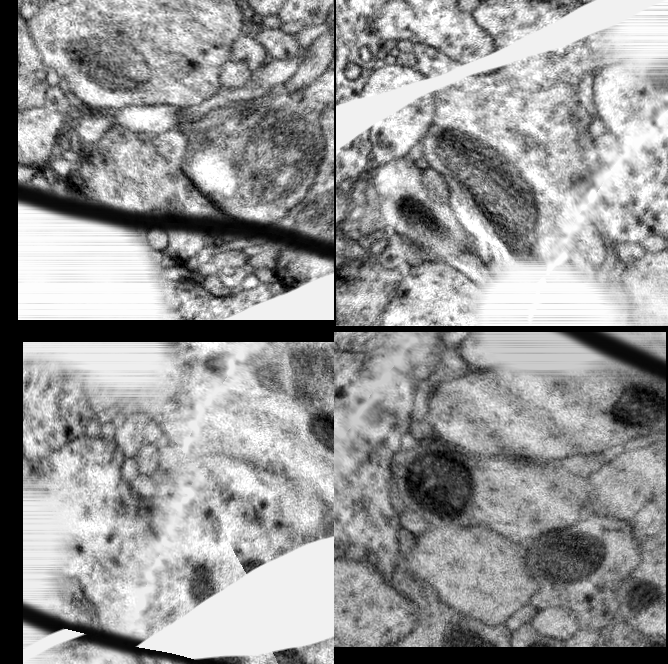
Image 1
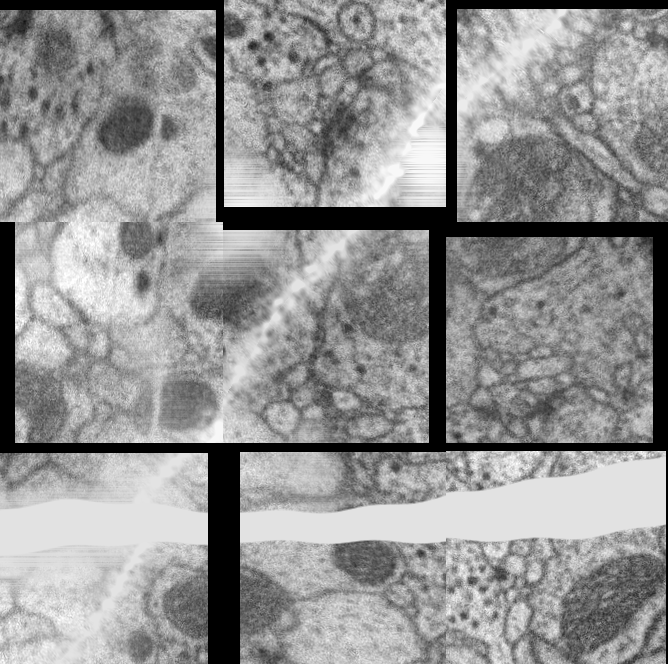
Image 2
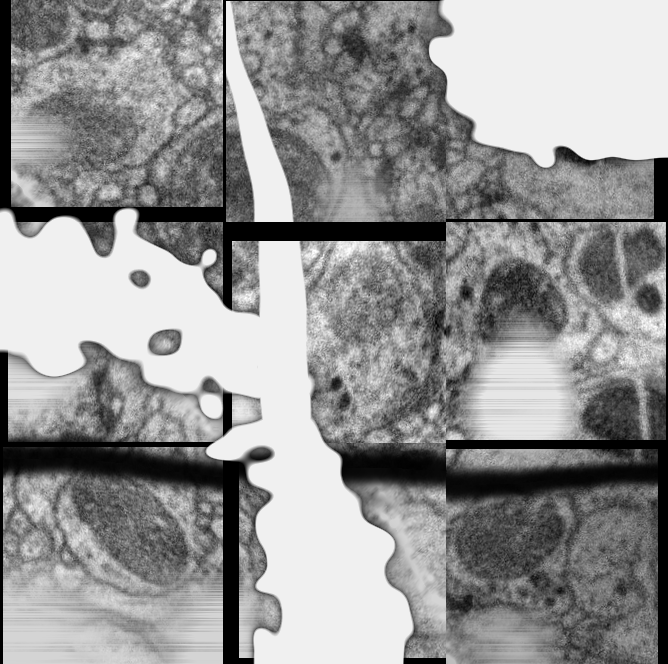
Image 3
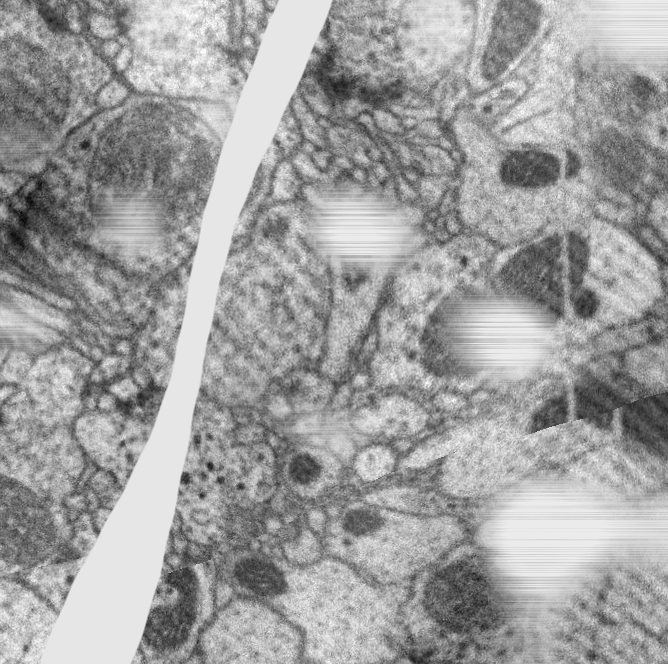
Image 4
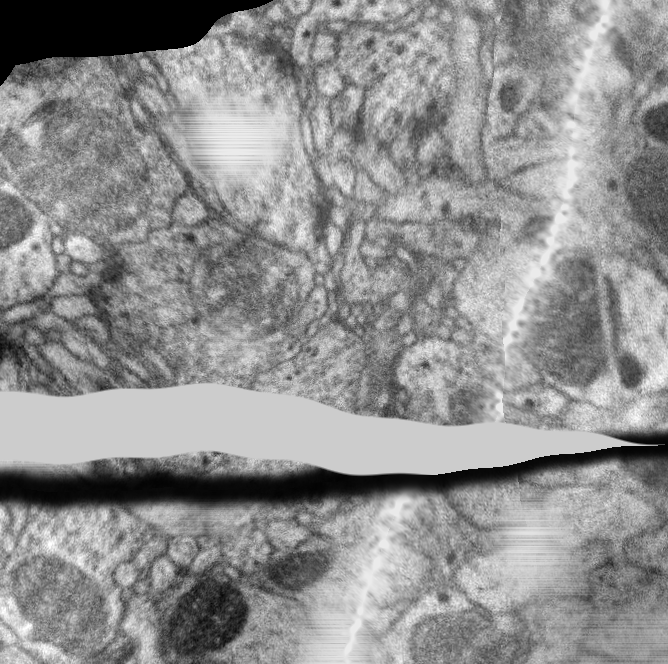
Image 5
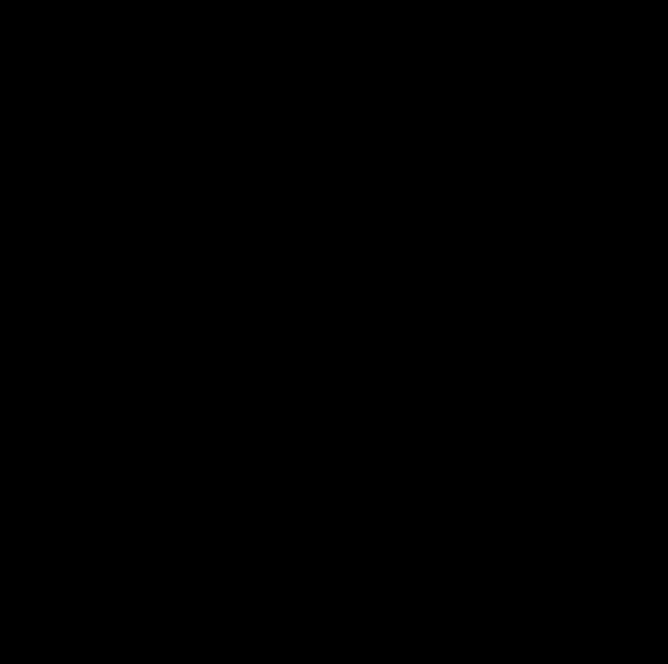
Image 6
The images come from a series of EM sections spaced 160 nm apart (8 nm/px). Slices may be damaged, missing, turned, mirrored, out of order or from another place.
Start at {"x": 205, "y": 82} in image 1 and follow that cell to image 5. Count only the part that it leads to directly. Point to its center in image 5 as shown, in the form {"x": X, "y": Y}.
{"x": 74, "y": 142}

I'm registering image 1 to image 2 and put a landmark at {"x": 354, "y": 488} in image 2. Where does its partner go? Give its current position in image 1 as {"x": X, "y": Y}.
{"x": 432, "y": 425}

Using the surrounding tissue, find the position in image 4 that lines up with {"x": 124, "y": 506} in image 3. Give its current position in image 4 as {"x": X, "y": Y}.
{"x": 6, "y": 502}

